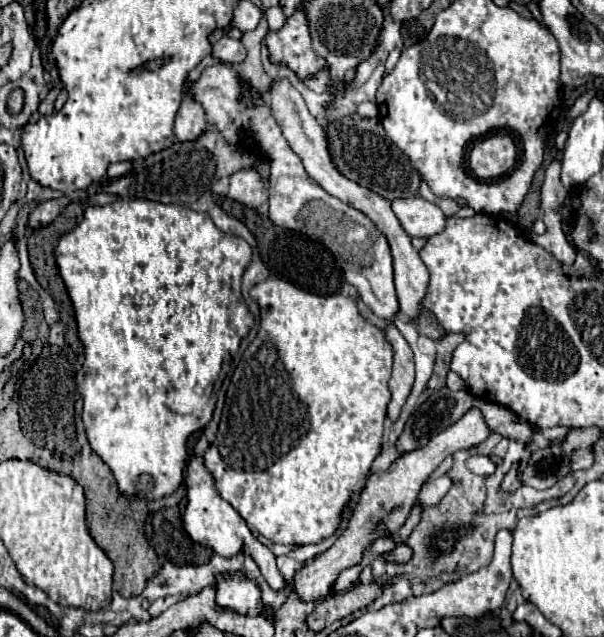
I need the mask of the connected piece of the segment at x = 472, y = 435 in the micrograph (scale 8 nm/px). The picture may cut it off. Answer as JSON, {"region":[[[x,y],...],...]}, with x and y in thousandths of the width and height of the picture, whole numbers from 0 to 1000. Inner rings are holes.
{"region":[[[773,645],[757,664],[750,664],[747,670],[740,670],[737,677],[730,677],[717,689],[710,689],[710,695],[704,702],[694,702],[690,708],[667,711],[657,724],[651,724],[651,730],[637,743],[634,739],[614,743],[608,752],[608,761],[594,780],[594,790],[578,812],[575,830],[565,837],[565,843],[555,849],[555,856],[545,865],[531,868],[515,884],[508,884],[498,896],[488,900],[488,925],[492,925],[495,937],[502,943],[525,943],[525,940],[545,937],[545,925],[568,893],[591,887],[601,874],[601,865],[621,846],[661,834],[661,827],[671,821],[680,796],[690,790],[690,777],[694,777],[700,758],[727,733],[727,727],[737,717],[743,717],[763,705],[783,705],[783,702],[796,699],[810,683],[813,683],[813,670],[803,664],[796,645]]]}

